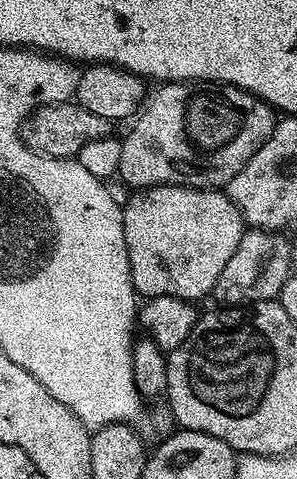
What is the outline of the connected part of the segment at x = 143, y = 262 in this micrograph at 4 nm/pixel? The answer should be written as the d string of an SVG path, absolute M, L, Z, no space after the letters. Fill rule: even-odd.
M152 186L148 190L131 193L131 198L124 202L122 206L122 223L124 224L124 240L128 248L128 260L130 261L130 275L132 276L132 284L135 291L143 299L154 298L160 296L172 296L183 298L186 302L197 303L198 298L202 298L205 294L209 295L213 291L214 285L220 277L220 272L224 269L224 264L231 260L232 254L236 251L237 245L240 244L241 236L244 231L244 223L242 221L242 211L239 210L236 203L230 199L229 193L223 192L218 188L209 190L197 190L195 186Z

